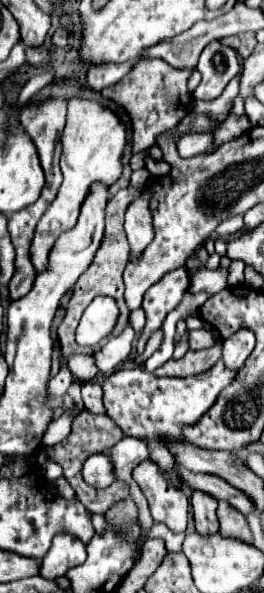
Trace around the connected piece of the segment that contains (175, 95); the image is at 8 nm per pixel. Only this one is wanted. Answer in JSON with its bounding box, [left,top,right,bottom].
[101,58,193,152]

